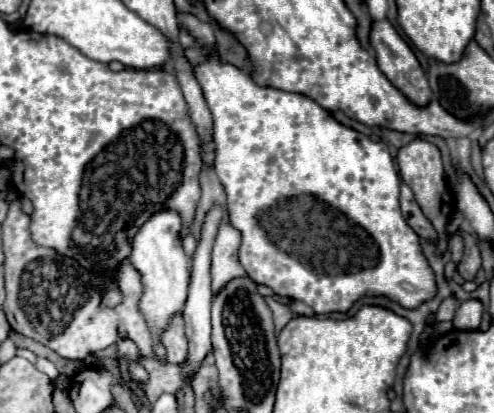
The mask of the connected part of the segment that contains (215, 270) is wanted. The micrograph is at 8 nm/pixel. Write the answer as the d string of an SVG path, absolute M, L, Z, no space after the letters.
M229 221L221 223L219 235L213 245L213 265L211 265L213 293L219 293L229 279L245 275L245 269L241 267L237 257L239 245L241 245L241 233L237 233L237 229L233 229Z

